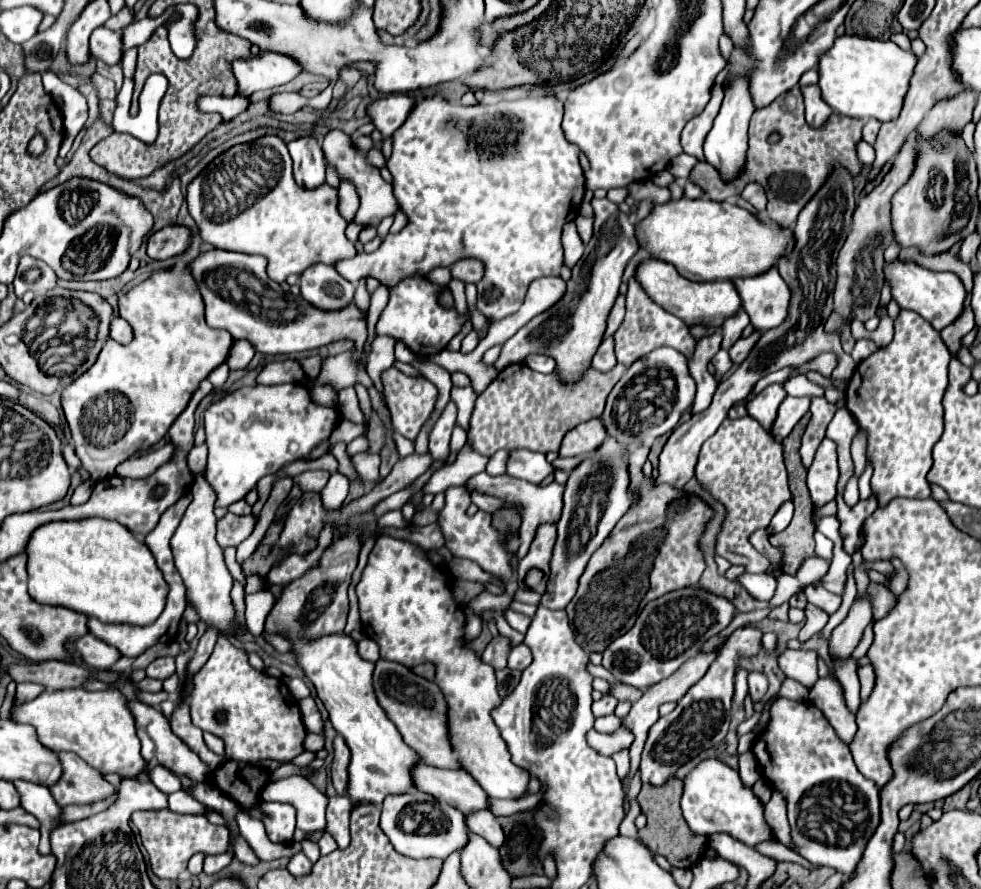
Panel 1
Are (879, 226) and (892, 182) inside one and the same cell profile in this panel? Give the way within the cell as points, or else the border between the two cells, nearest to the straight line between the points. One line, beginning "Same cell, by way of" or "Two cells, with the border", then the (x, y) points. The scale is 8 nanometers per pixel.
Same cell, by way of (883, 216)

